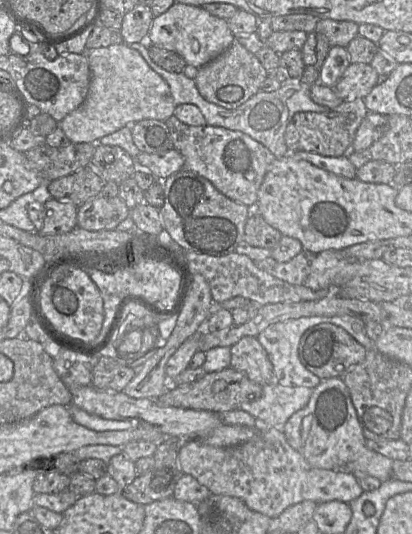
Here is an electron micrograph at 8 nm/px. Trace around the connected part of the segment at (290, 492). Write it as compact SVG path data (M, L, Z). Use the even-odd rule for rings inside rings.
M262 427L252 439L235 447L215 447L199 439L185 440L179 445L178 462L182 473L193 476L213 495L240 498L250 509L270 518L279 516L286 508L305 500L311 500L317 504L328 501L349 503L364 492L356 476L348 470L312 467L299 452L289 445L281 428Z

